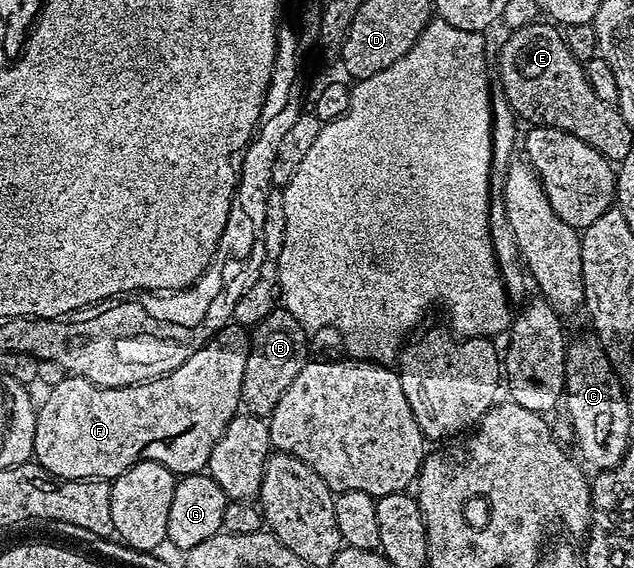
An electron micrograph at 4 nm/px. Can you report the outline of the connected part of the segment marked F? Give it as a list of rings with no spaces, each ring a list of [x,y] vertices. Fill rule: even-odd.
[[[232,322],[220,328],[183,366],[165,376],[145,380],[122,388],[104,388],[87,378],[66,374],[59,386],[48,389],[45,401],[40,401],[35,422],[33,460],[52,476],[63,480],[117,479],[140,460],[159,462],[178,477],[201,474],[208,469],[211,450],[227,430],[231,418],[242,407],[243,370],[247,366],[250,333]]]

